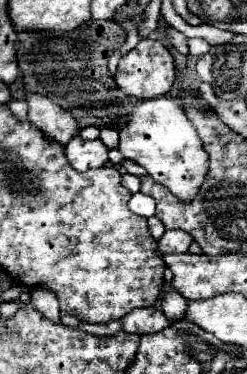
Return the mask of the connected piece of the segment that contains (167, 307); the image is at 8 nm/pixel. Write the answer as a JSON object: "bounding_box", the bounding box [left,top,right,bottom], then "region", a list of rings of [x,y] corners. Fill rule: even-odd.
{"bounding_box":[162,289,186,323],"region":[[[168,289],[164,293],[164,299],[162,299],[162,311],[164,315],[168,317],[168,321],[174,323],[174,319],[184,319],[184,313],[186,313],[186,299],[174,291],[174,289]]]}

